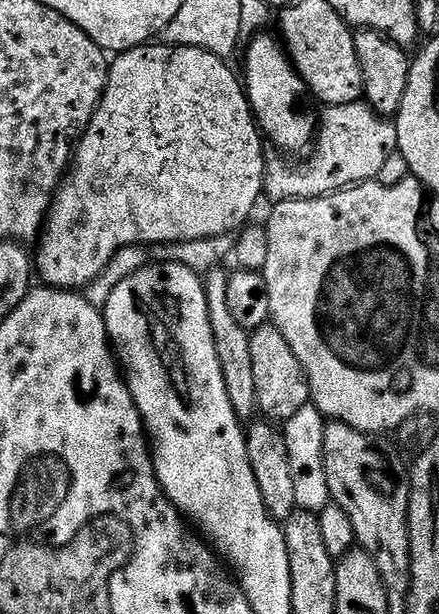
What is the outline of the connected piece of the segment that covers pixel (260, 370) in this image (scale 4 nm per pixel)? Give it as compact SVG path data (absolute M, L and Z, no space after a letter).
M275 324L257 326L249 335L251 350L251 370L256 383L259 401L272 410L281 420L287 420L298 409L311 401L312 387L306 369L298 353L288 344L281 328Z

